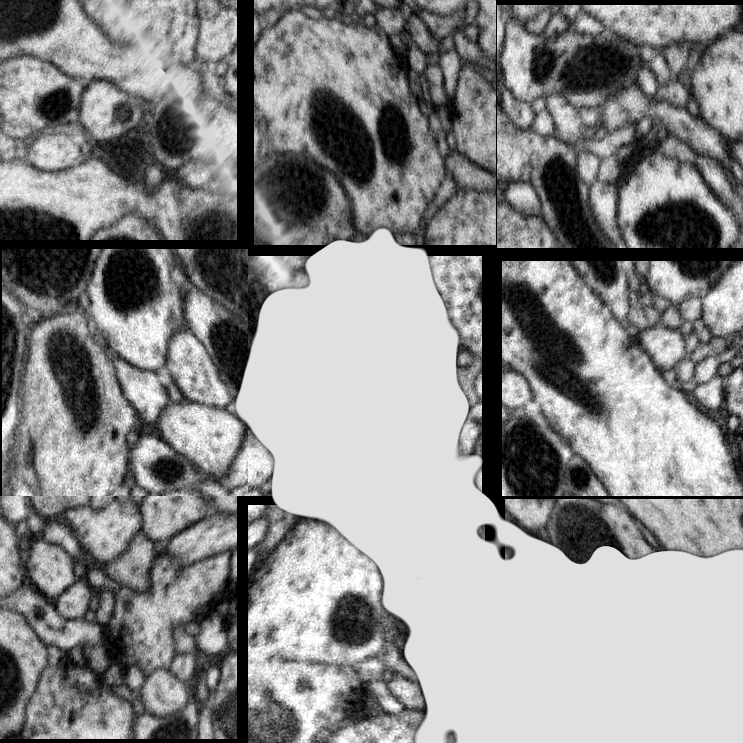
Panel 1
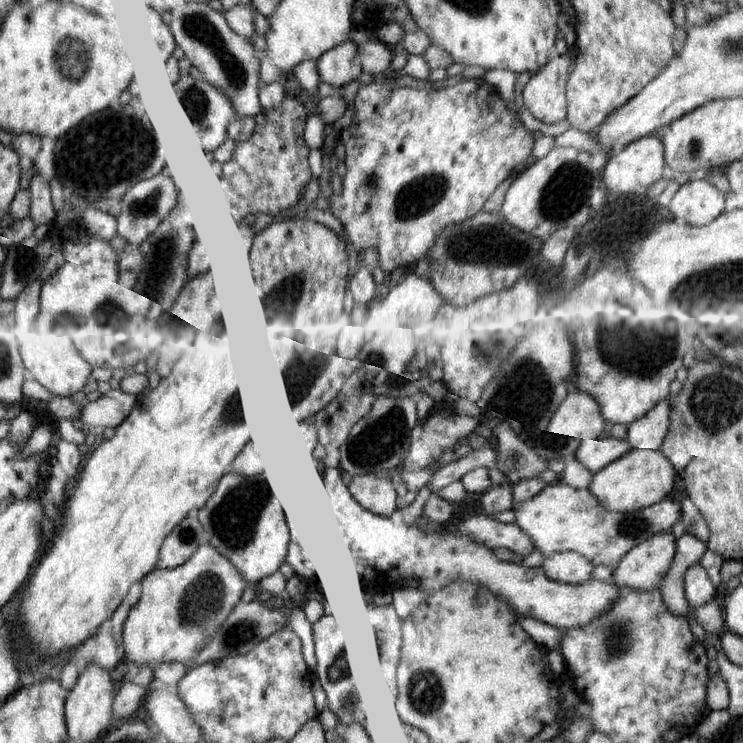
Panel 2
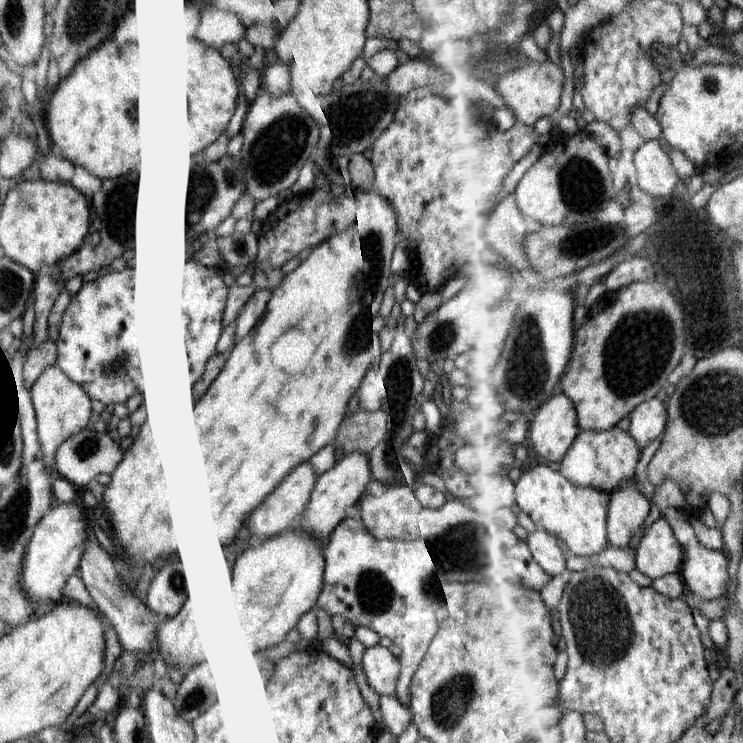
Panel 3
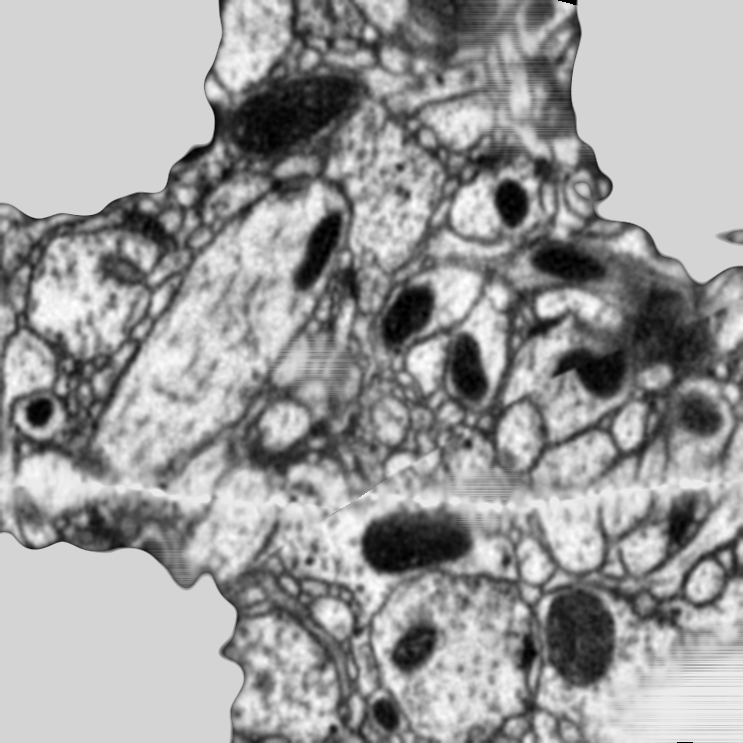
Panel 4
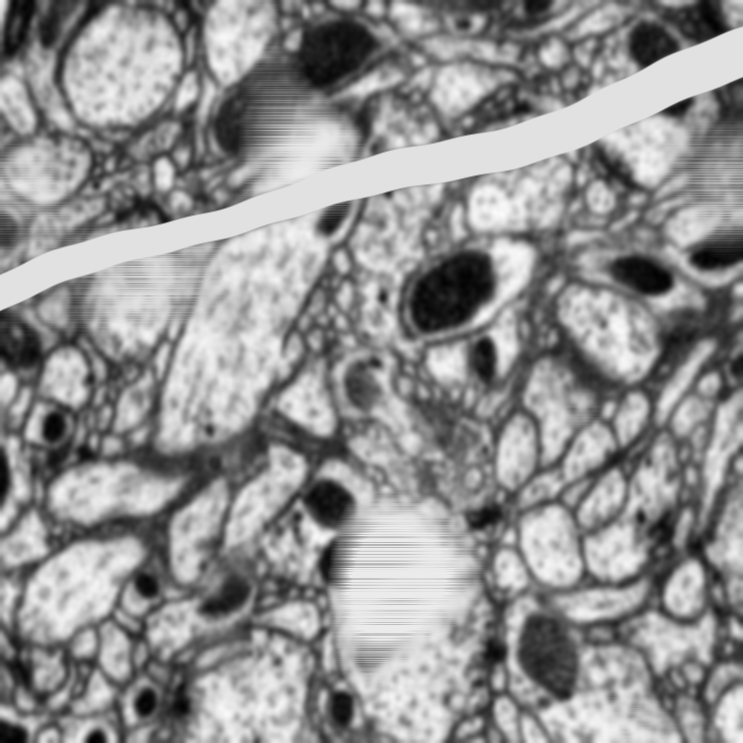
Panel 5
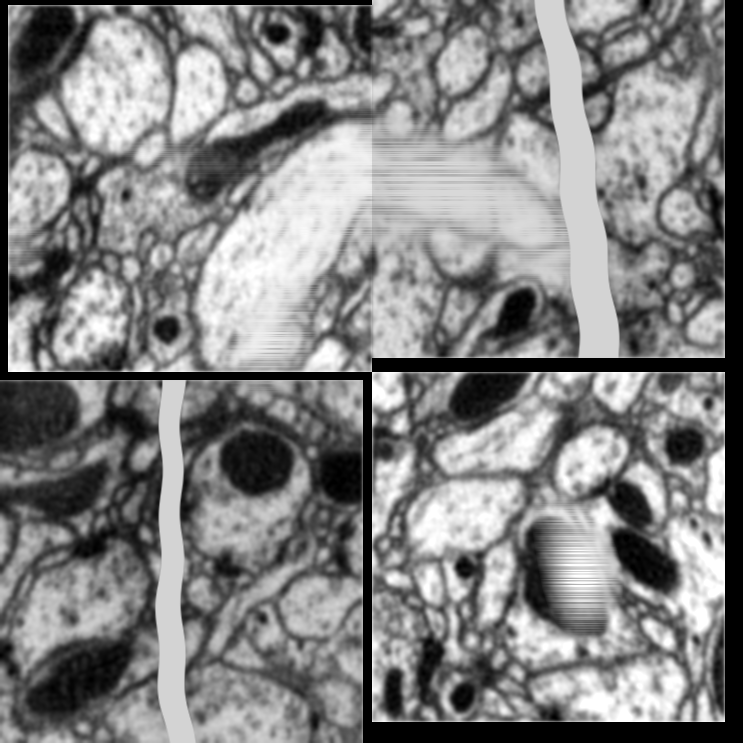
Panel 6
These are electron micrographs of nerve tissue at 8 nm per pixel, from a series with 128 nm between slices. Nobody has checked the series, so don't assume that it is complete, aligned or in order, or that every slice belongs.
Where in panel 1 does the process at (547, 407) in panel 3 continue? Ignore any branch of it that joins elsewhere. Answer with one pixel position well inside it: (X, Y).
(194, 374)

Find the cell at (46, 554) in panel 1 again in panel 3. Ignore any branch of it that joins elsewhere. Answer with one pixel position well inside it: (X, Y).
(705, 573)

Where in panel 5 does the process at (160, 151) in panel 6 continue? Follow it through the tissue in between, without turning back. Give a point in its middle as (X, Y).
(185, 96)

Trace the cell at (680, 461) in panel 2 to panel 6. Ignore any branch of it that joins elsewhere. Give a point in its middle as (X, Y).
(633, 46)

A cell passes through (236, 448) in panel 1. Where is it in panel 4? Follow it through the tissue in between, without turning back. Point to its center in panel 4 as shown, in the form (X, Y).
(562, 469)

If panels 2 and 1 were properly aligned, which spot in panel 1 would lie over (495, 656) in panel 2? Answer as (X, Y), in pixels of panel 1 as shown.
(293, 581)

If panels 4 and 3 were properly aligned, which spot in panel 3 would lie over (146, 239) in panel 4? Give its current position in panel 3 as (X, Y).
(217, 271)

